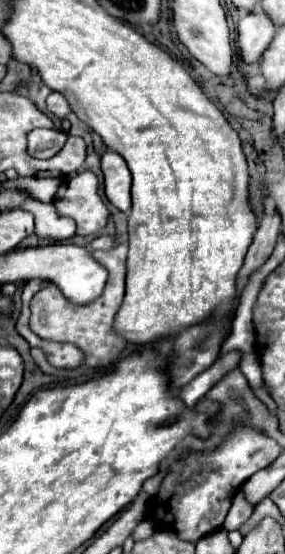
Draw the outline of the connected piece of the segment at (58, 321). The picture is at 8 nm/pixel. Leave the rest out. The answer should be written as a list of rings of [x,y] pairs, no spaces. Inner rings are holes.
[[[119,243],[115,249],[111,251],[93,251],[93,257],[103,263],[103,267],[109,271],[109,283],[105,285],[103,293],[99,295],[97,301],[87,303],[87,305],[79,305],[73,303],[65,297],[55,285],[49,285],[45,289],[41,289],[37,295],[33,295],[31,299],[30,309],[30,329],[39,335],[41,339],[49,339],[49,341],[69,341],[73,345],[77,345],[83,353],[85,353],[85,363],[77,369],[57,369],[53,365],[49,365],[49,361],[45,359],[41,349],[31,349],[31,357],[33,361],[39,365],[39,369],[47,375],[57,375],[57,377],[65,377],[65,379],[75,379],[79,375],[89,375],[89,373],[97,373],[109,365],[113,365],[123,349],[125,349],[125,341],[119,335],[113,335],[113,319],[123,303],[123,291],[125,291],[125,259],[127,259],[127,243]]]

